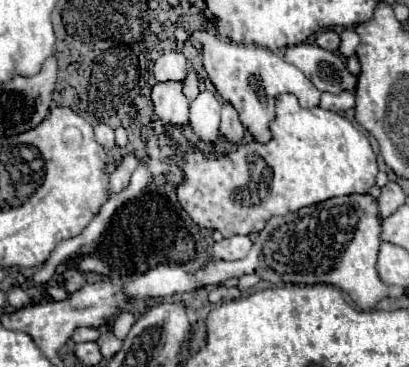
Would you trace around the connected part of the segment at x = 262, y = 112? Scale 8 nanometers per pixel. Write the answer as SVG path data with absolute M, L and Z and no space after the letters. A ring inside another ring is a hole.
M195 31L193 37L203 45L203 69L207 73L207 79L211 81L219 97L237 109L239 119L243 127L251 133L253 141L269 143L277 95L293 93L299 99L301 107L317 107L321 91L297 67L283 61L267 47L227 43L207 31Z

